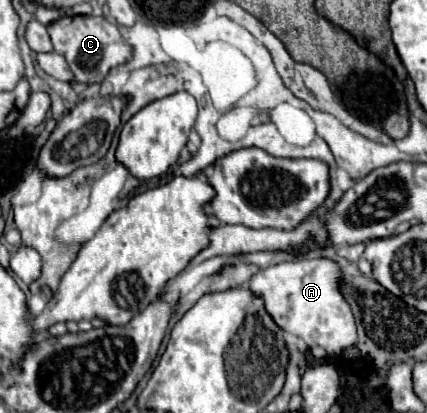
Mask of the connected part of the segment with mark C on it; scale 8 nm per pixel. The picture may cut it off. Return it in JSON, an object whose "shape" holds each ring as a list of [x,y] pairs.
{"shape":[[[62,16],[48,26],[48,32],[54,50],[66,58],[76,82],[100,84],[112,68],[132,60],[132,46],[124,42],[118,26],[106,16]]]}

